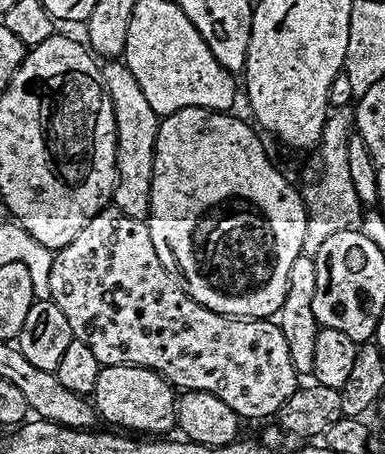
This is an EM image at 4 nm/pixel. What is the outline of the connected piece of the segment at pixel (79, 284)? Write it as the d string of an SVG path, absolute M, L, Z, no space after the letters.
M114 209L98 211L87 222L85 229L81 229L81 233L77 233L77 237L73 237L73 241L69 245L54 252L49 276L49 289L51 290L50 299L58 305L61 313L65 313L65 321L69 321L72 336L85 341L85 345L89 345L89 349L93 349L93 357L97 357L97 361L102 366L148 367L158 375L164 375L167 382L176 388L187 391L204 391L205 393L213 393L213 397L221 397L221 401L225 401L225 405L229 405L229 409L233 409L236 415L244 420L263 419L266 415L278 416L281 405L285 405L285 401L289 401L289 397L293 397L293 393L301 386L301 376L295 370L293 357L289 357L289 345L285 341L285 333L281 333L278 322L271 319L236 319L233 315L222 315L205 309L189 294L175 272L165 269L165 265L161 265L161 257L157 257L157 249L153 249L153 237L149 237L149 229L142 219L131 219Z

